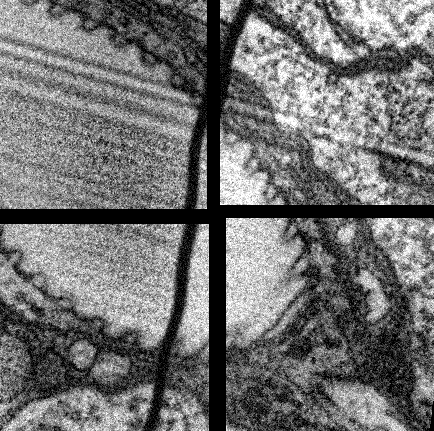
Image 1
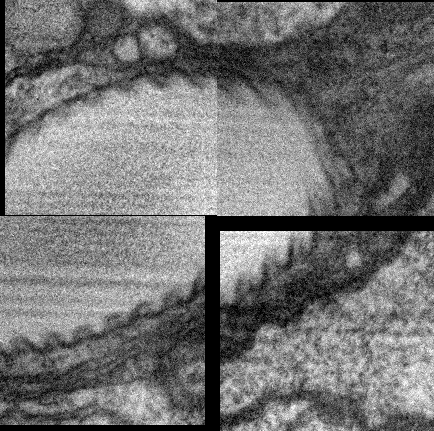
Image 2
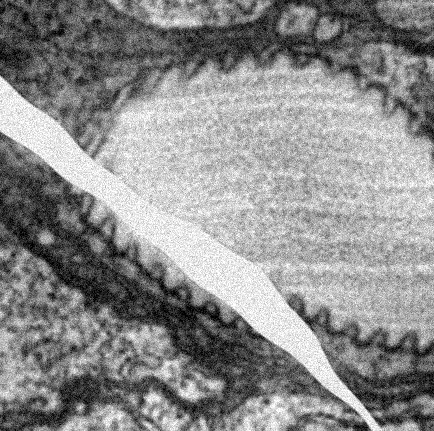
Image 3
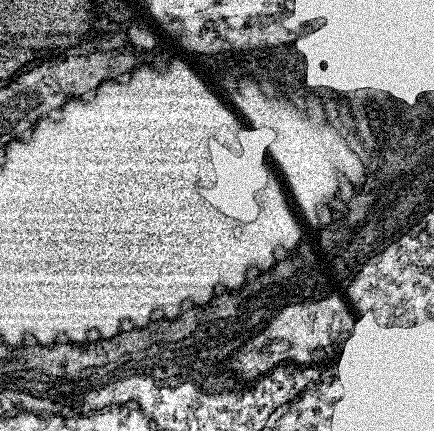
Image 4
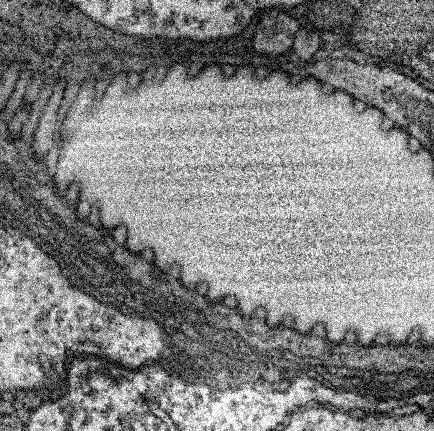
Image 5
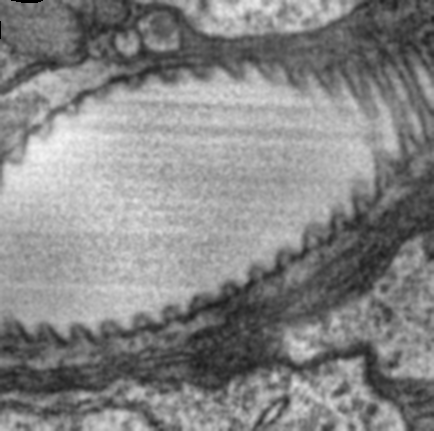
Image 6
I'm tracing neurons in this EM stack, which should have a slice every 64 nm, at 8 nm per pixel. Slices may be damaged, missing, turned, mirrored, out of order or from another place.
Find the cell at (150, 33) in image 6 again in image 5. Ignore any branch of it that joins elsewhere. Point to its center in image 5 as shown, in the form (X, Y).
(274, 34)

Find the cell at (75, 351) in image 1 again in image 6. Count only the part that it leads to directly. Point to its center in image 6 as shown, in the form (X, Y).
(127, 43)

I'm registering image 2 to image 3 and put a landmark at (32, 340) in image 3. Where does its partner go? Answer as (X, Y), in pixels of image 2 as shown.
(395, 345)

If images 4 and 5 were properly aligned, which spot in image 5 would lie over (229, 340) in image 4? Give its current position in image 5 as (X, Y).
(213, 346)

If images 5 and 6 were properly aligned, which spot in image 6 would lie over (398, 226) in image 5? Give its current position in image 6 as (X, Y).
(35, 226)

